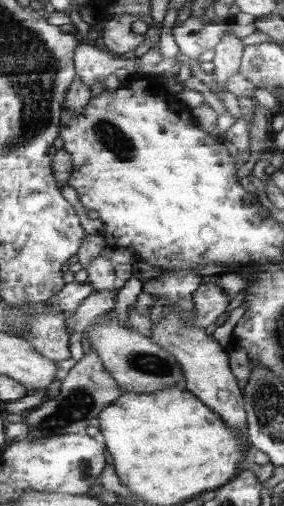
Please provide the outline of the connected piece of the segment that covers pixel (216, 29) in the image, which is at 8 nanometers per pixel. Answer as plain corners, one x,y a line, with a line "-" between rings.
189,16
174,25
171,34
180,46
180,53
198,60
207,50
215,50
227,34
243,39
258,32
260,31
255,22
248,25
232,23
231,26
227,26
224,23
212,24
208,20

